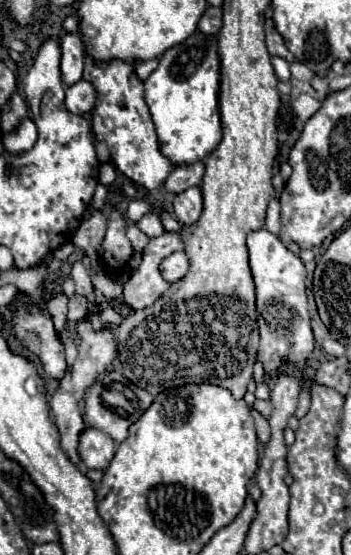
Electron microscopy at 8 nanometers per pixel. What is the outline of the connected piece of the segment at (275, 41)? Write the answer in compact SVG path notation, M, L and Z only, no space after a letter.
M267 19L265 21L265 33L267 33L267 39L265 39L265 43L267 43L267 49L269 49L269 53L271 55L277 55L277 57L283 57L283 59L287 59L289 63L291 61L295 61L295 57L289 53L289 49L285 47L285 43L283 43L283 37L277 33L277 29L275 29L275 23L271 21L271 19Z

